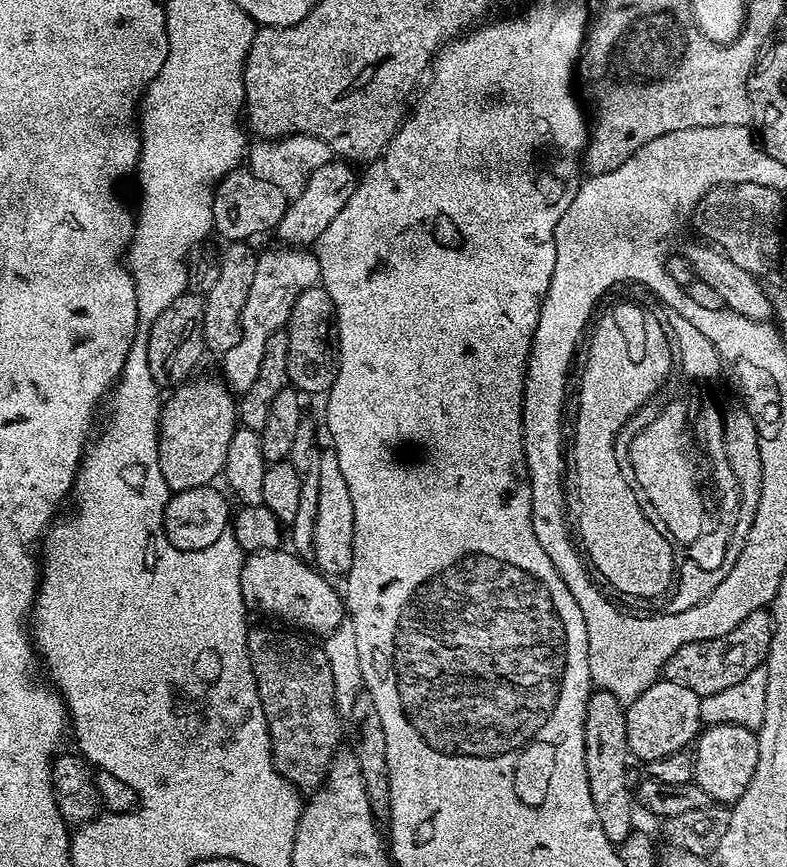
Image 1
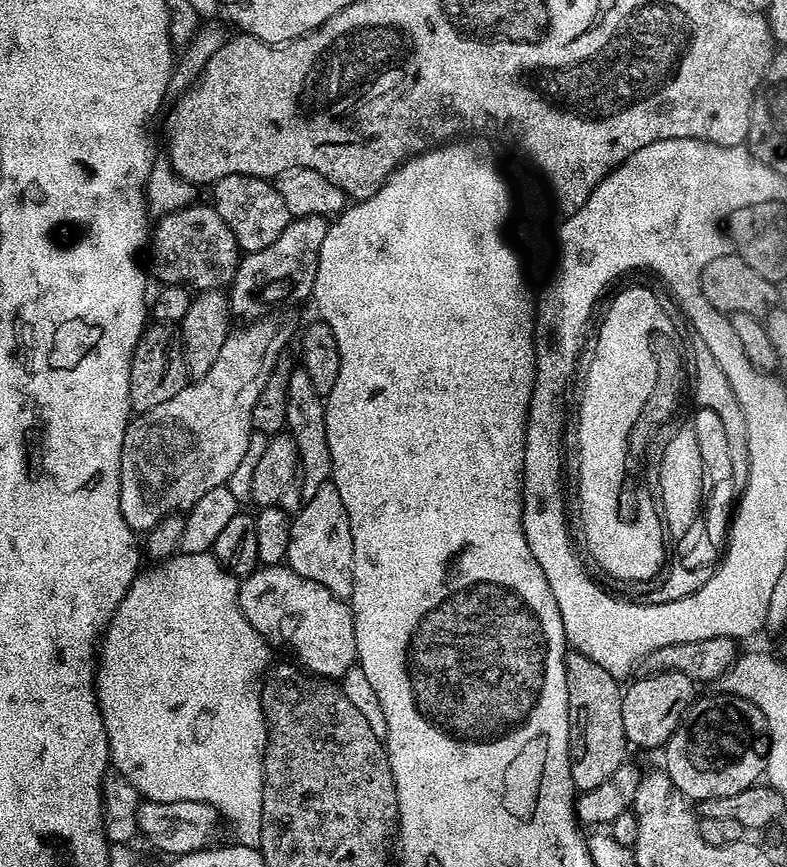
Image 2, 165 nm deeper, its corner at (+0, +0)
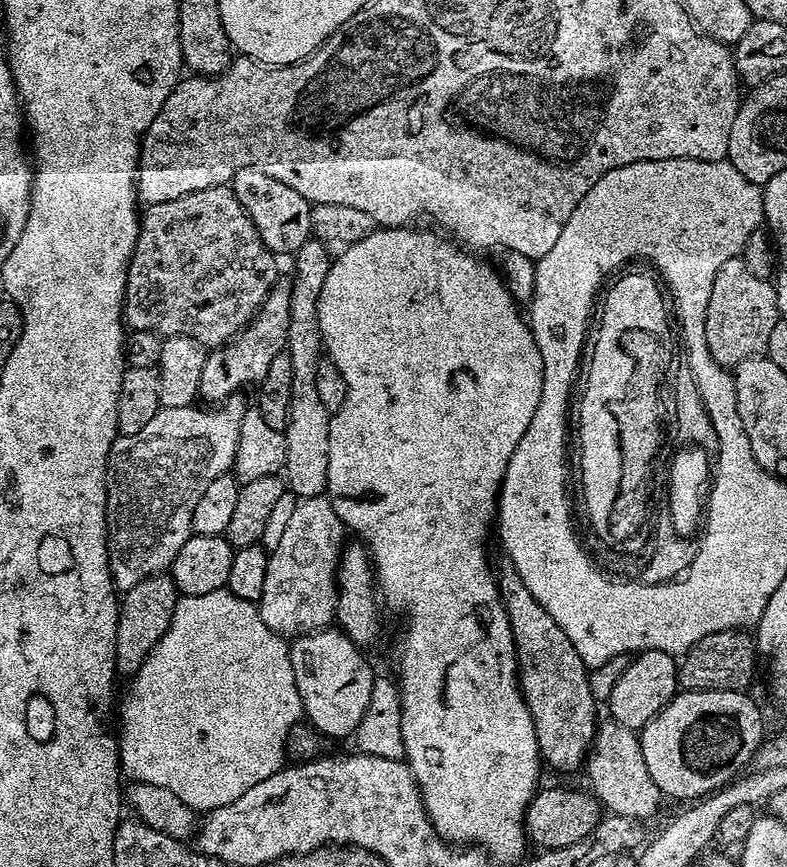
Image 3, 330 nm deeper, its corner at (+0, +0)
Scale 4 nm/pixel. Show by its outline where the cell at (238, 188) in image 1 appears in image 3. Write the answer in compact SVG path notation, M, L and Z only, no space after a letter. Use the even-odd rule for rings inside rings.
M243 168L234 174L230 185L232 193L238 198L242 210L254 222L254 230L258 230L258 238L277 257L291 257L312 236L312 209L298 190L286 186L286 182L278 182L278 178L270 178L270 174L262 174L262 170Z

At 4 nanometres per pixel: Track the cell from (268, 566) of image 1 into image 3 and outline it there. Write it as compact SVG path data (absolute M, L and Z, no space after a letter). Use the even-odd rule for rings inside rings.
M336 626L305 632L291 641L288 653L298 686L300 707L307 723L321 737L351 737L362 722L362 714L366 714L374 671L364 662L360 652L363 651Z

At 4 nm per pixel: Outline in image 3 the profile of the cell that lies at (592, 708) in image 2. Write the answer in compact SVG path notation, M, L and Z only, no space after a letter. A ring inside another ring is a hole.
M507 562L501 564L501 568L498 568L500 598L504 601L504 608L508 611L508 617L512 623L520 690L524 693L524 700L532 715L536 741L540 747L543 763L547 767L549 764L550 767L557 768L560 772L572 772L579 764L581 767L587 761L598 727L598 719L596 720L598 703L594 694L591 693L589 669L584 667L578 650L574 650L574 646L570 642L570 638L566 638L562 626L558 626L558 622L554 622L554 618L550 618L548 611L536 601L534 594L530 594L530 590L526 590L515 566Z

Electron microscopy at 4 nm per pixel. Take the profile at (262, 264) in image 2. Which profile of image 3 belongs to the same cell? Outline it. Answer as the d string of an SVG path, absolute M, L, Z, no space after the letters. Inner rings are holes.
M276 283L256 311L255 318L227 344L213 348L205 355L199 394L201 401L215 406L230 396L243 393L243 388L248 388L251 384L252 387L259 385L260 380L266 378L270 362L274 362L274 358L278 358L278 354L285 352L288 347L291 293L291 287L287 283Z

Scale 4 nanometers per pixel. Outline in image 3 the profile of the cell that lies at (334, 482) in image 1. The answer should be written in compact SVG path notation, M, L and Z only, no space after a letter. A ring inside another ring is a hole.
M327 495L310 496L297 503L278 546L270 549L266 583L258 601L260 617L270 630L285 638L327 628L336 619L336 574L345 547L346 529Z

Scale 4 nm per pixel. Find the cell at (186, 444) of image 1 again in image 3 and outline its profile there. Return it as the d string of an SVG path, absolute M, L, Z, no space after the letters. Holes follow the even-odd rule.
M157 574L150 578L142 578L138 586L123 593L120 600L120 617L118 618L118 634L116 635L116 671L117 673L135 674L142 662L154 650L154 646L166 634L176 609L178 593L176 583L171 575Z

